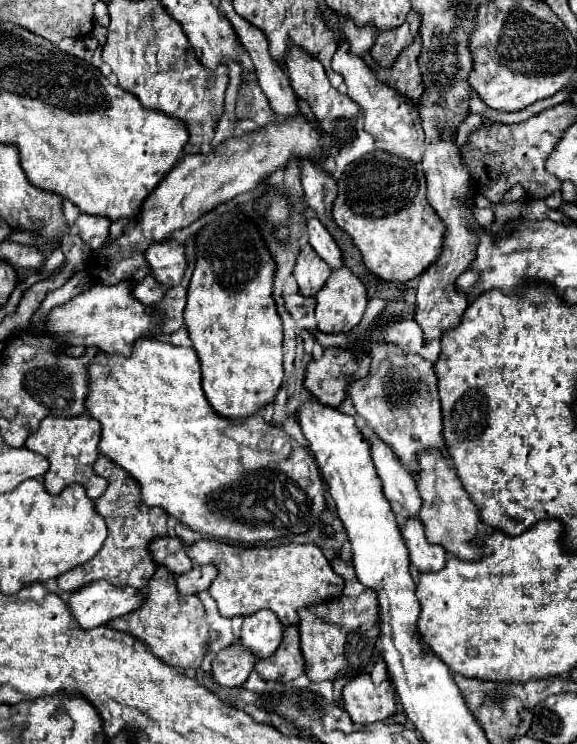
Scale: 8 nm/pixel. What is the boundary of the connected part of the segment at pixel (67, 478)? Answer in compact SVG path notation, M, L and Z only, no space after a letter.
M87 413L79 415L79 417L71 417L71 419L47 417L41 423L41 427L25 441L25 447L47 457L49 471L45 473L43 483L51 495L59 495L71 483L79 483L85 487L87 497L91 501L95 501L107 489L107 481L93 473L93 463L99 457L99 449L97 449L99 439L101 439L101 425L97 419L89 417Z

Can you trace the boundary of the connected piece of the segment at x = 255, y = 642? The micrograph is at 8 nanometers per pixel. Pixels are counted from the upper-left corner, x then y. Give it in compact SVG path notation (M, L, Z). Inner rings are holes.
M255 611L243 619L239 639L241 645L257 659L265 659L279 647L283 639L283 625L271 611Z

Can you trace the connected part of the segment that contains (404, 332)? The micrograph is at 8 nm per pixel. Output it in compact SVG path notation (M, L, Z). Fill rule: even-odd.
M403 317L391 319L389 323L383 325L381 333L387 343L399 345L405 353L419 353L421 347L425 345L421 327L413 319L403 319Z

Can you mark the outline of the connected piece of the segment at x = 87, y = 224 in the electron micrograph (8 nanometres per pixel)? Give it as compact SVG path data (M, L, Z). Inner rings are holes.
M81 213L75 221L81 239L91 247L99 249L109 239L109 227L111 223L105 217L87 217L87 213Z

